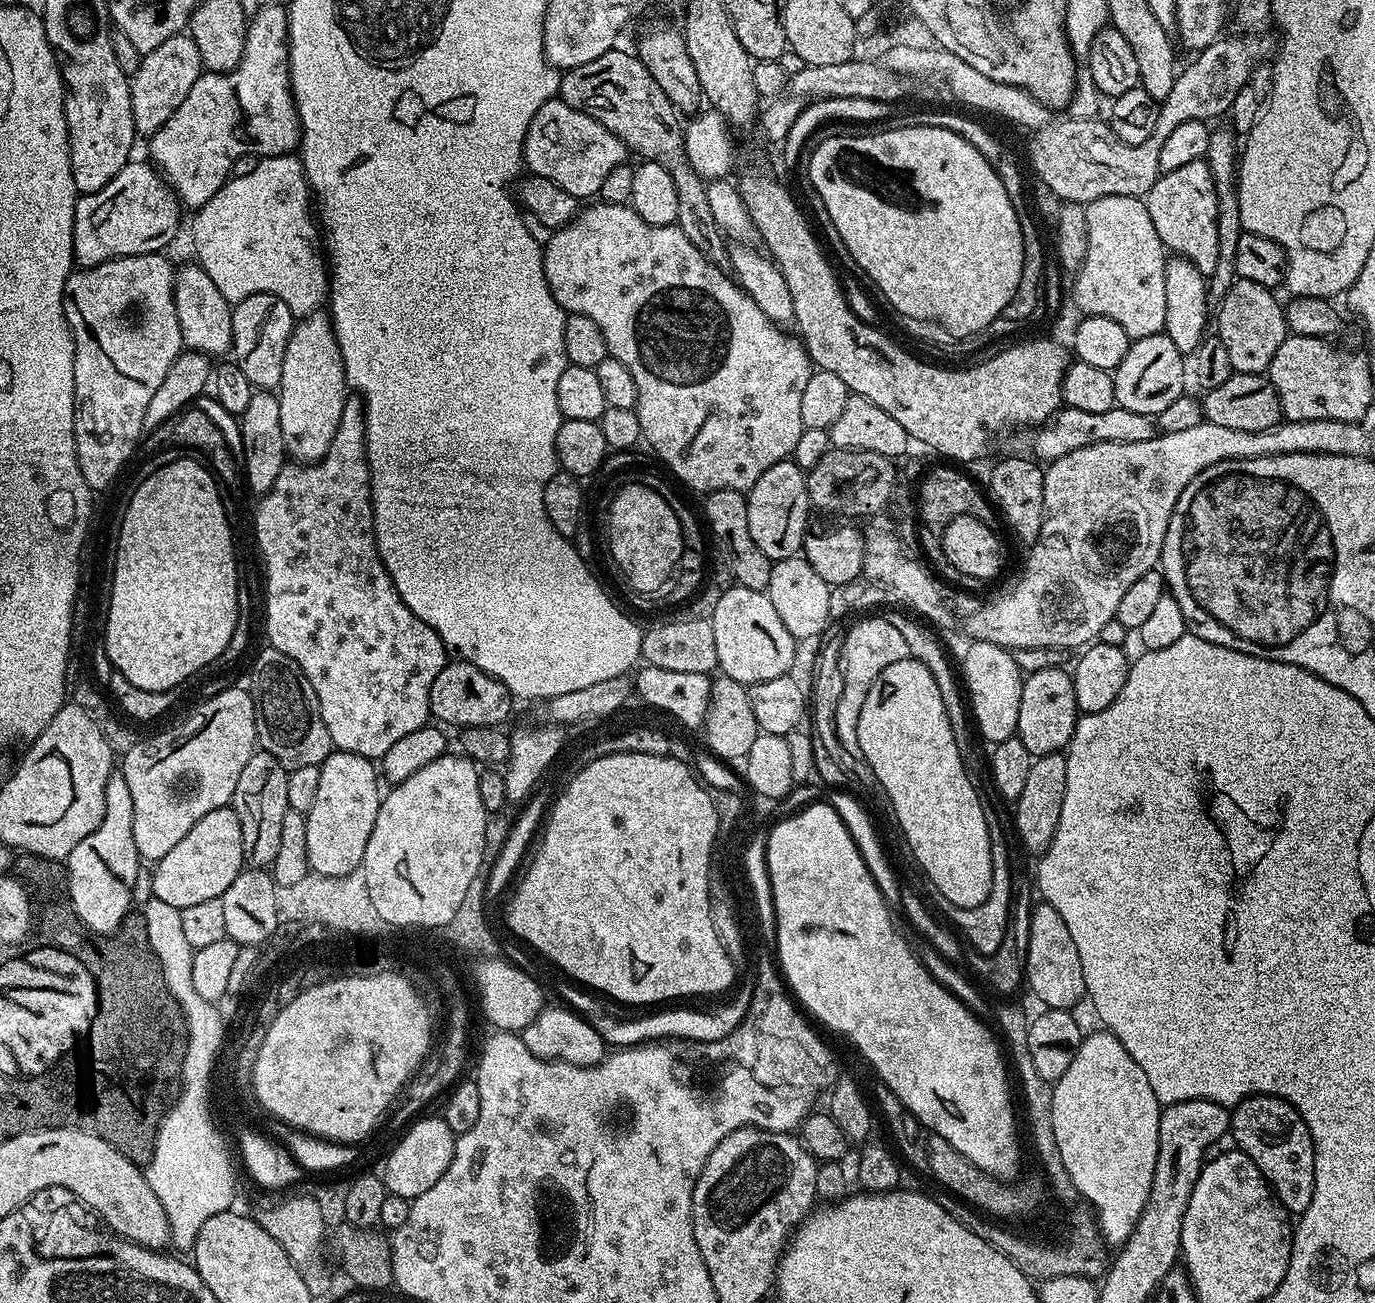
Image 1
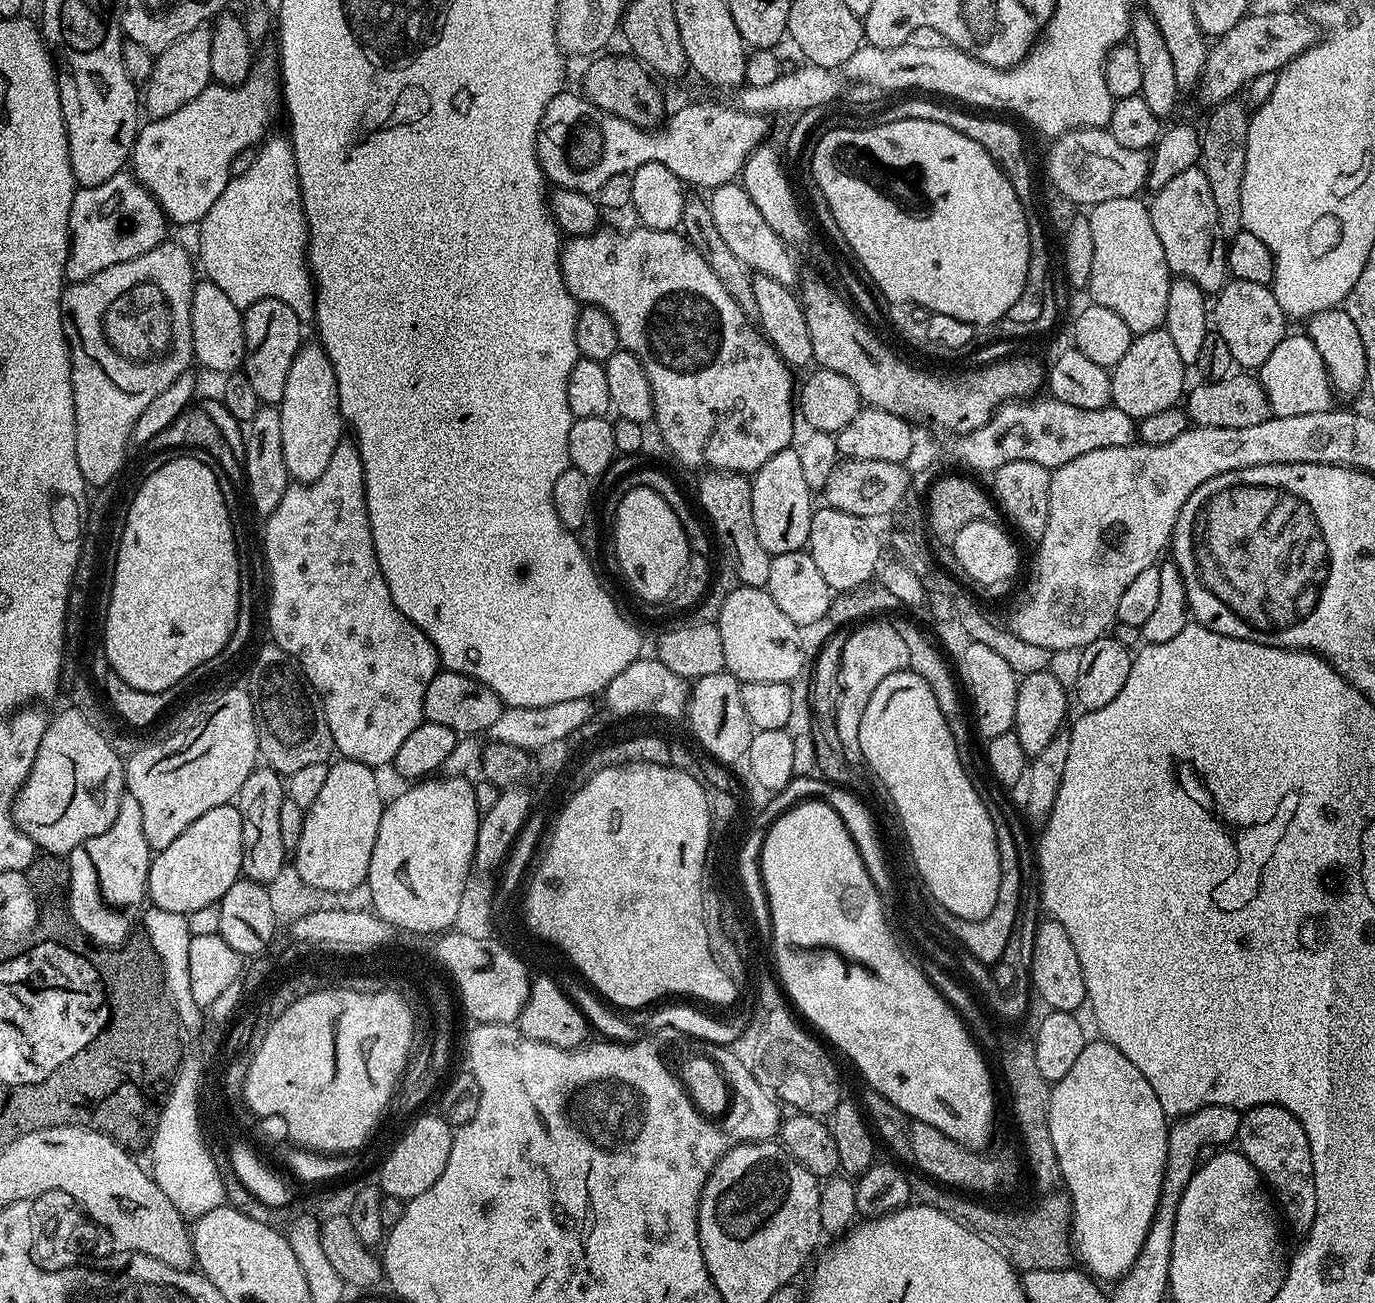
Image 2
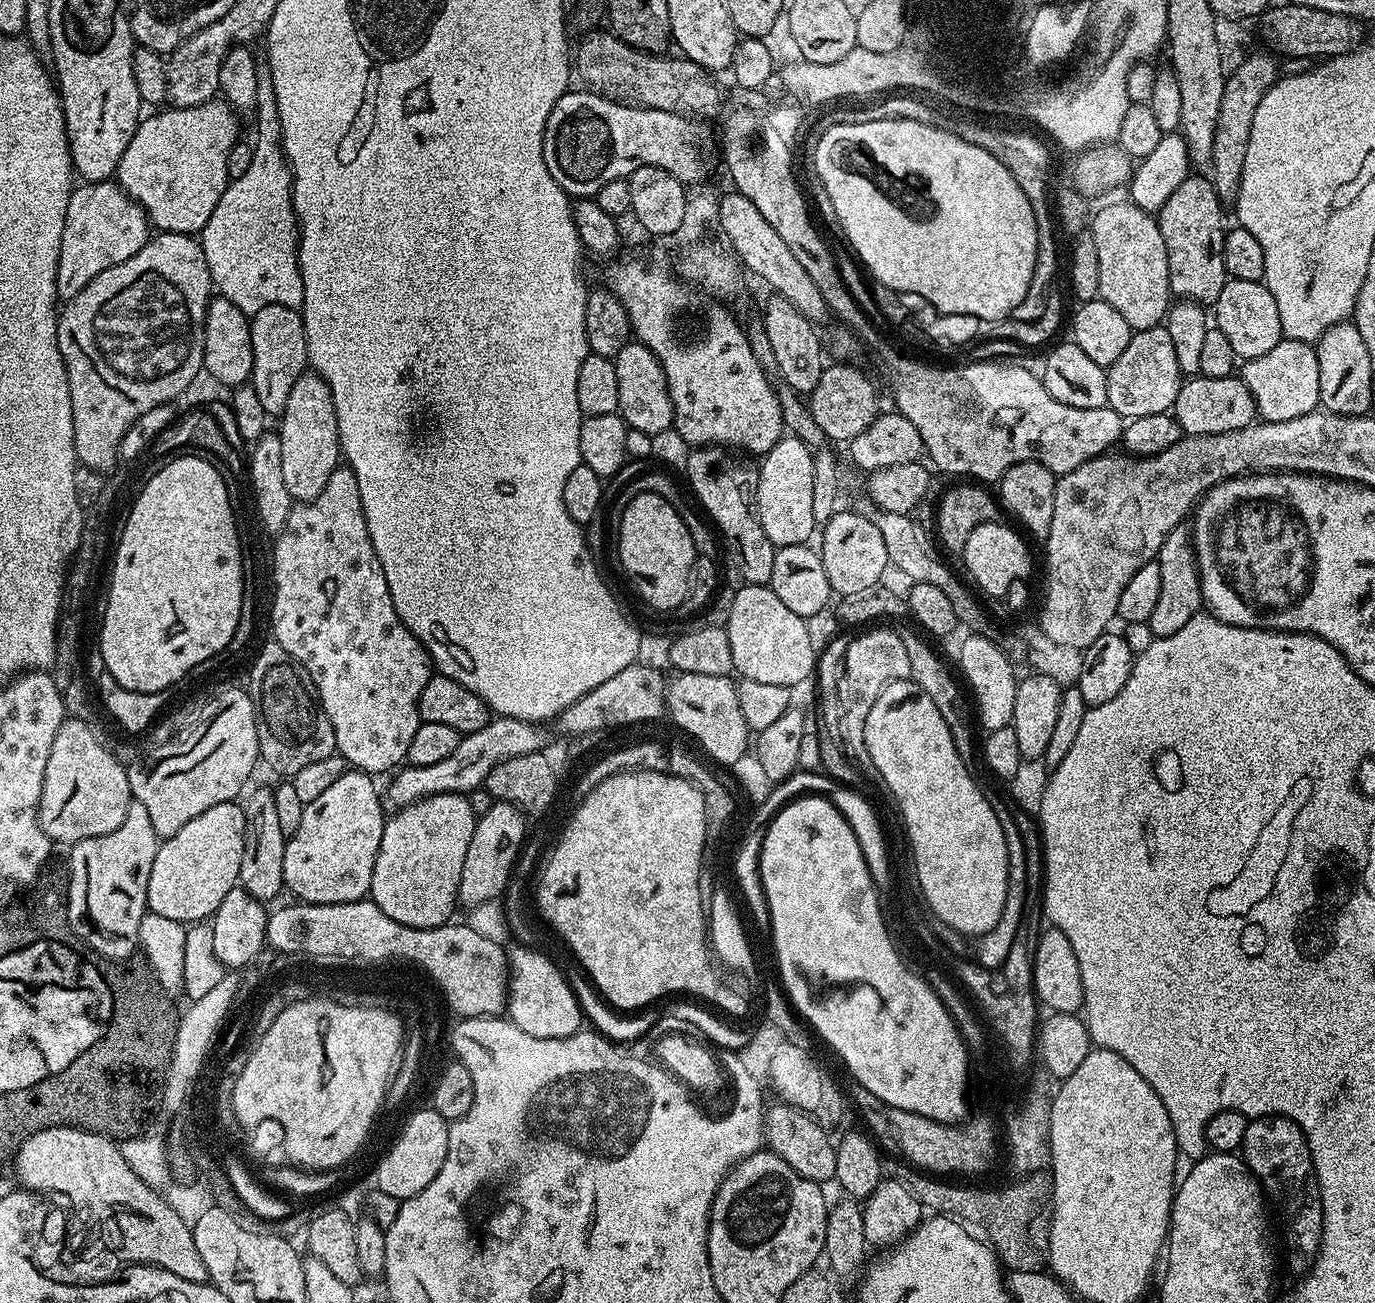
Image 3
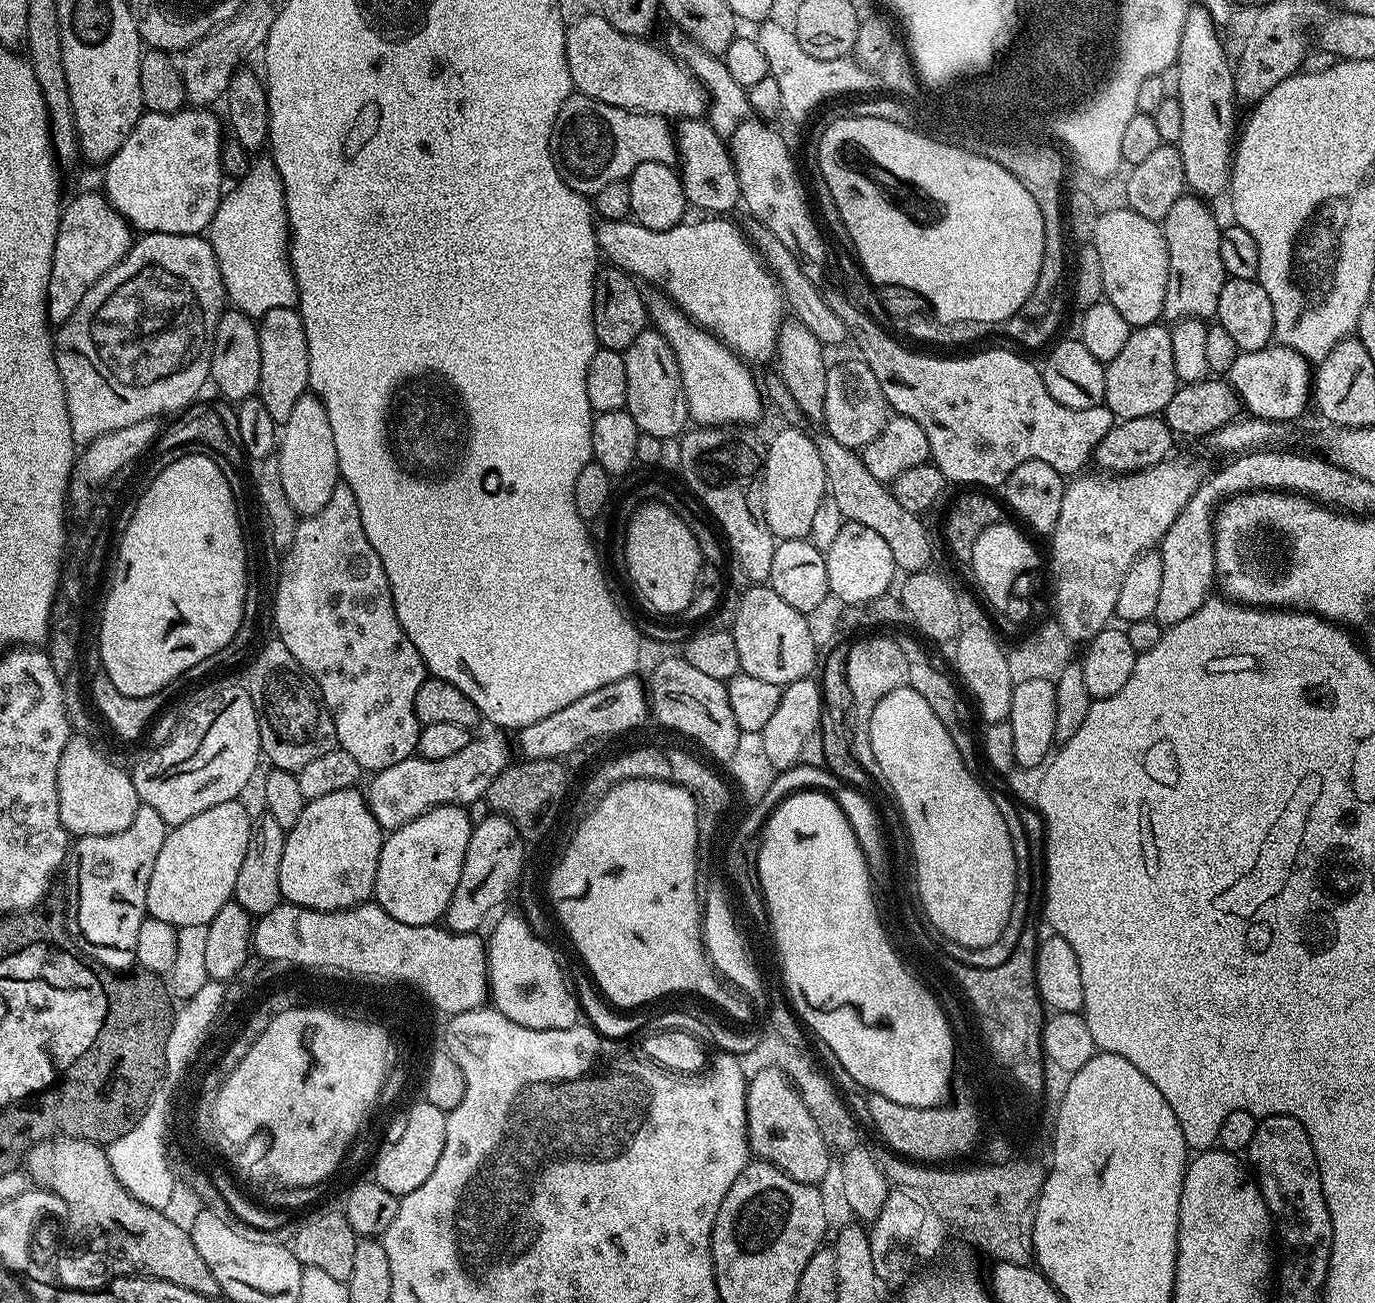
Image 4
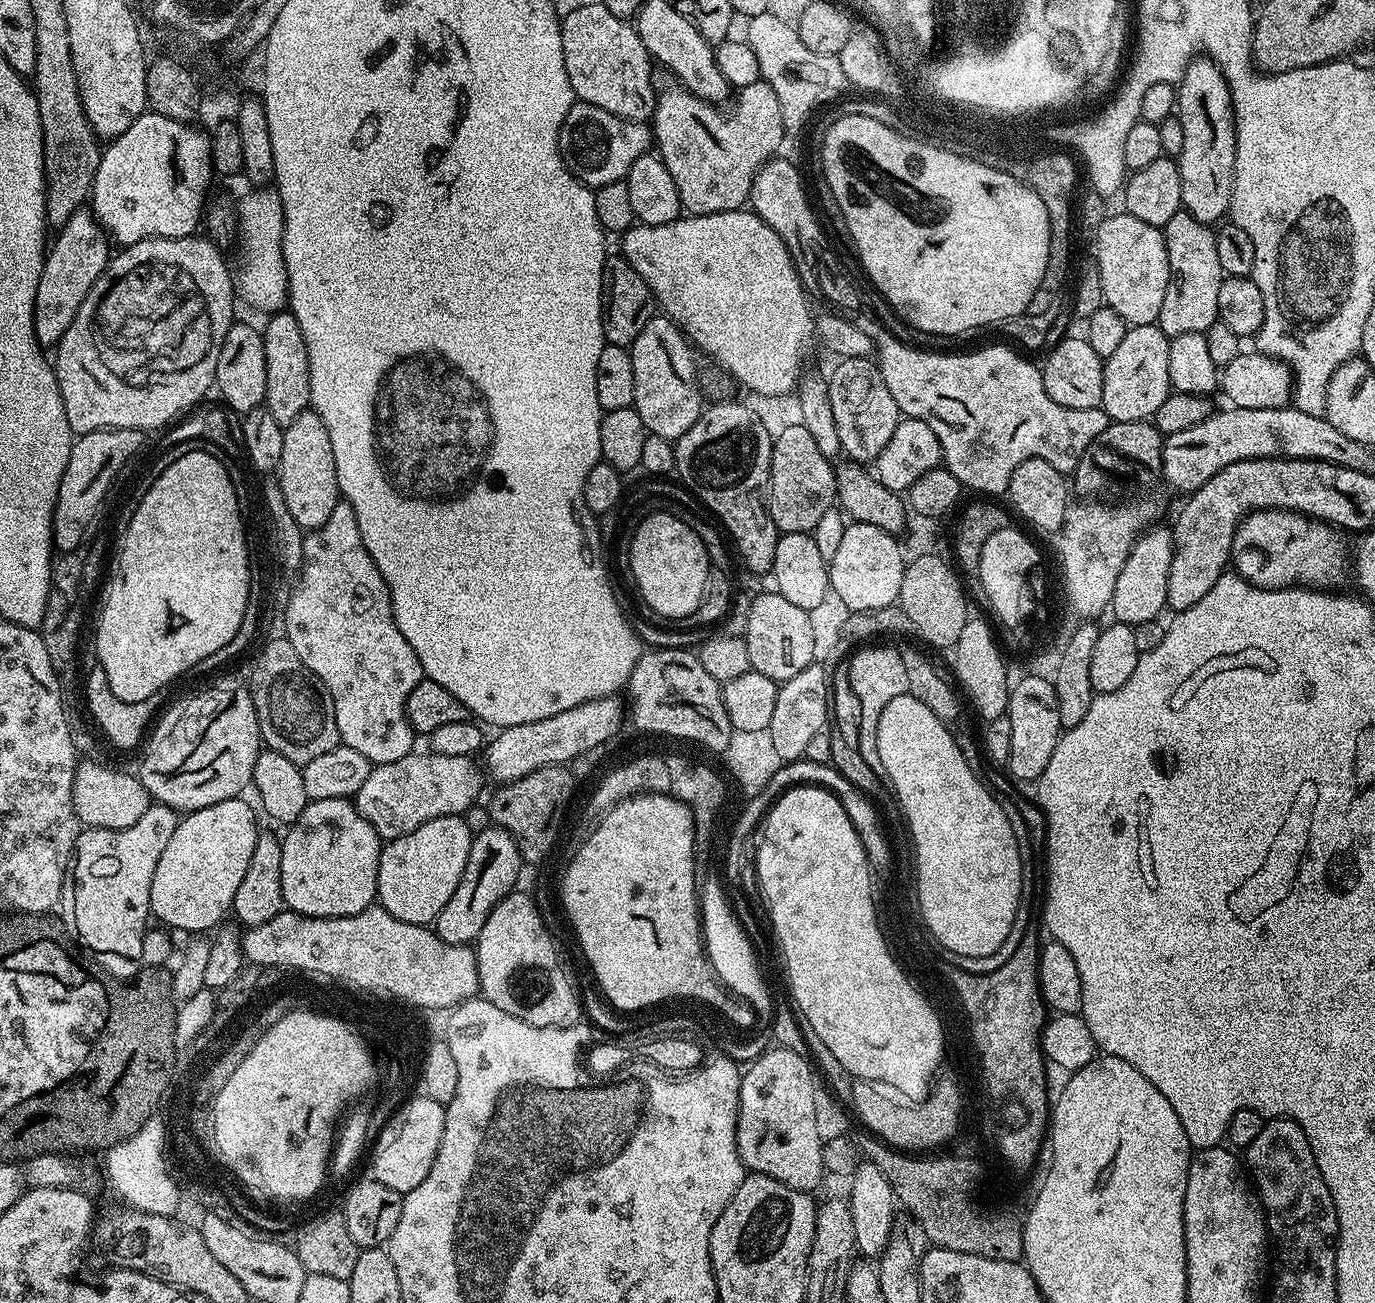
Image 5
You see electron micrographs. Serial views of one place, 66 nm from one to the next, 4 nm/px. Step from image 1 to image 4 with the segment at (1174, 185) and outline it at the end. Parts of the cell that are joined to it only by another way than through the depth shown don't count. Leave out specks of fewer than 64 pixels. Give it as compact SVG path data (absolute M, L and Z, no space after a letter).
M1185 194L1170 206L1170 214L1162 221L1168 251L1168 285L1164 299L1163 319L1211 321L1218 310L1218 298L1226 273L1220 257L1222 224L1207 208L1205 201L1195 194Z

